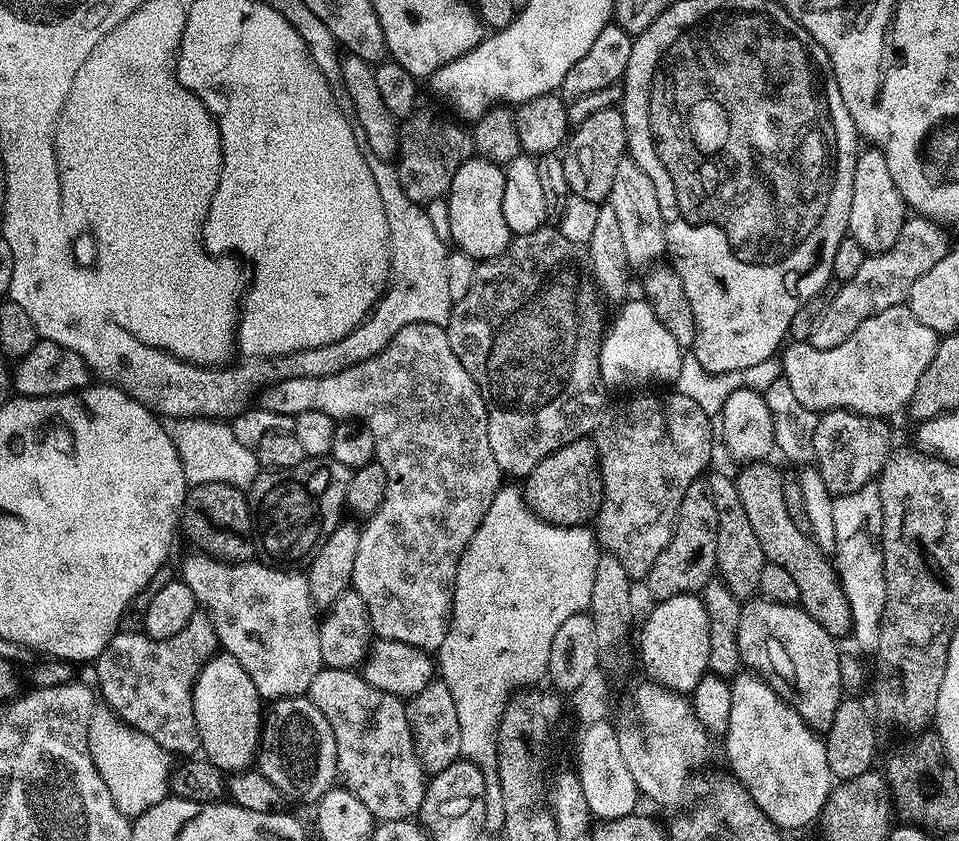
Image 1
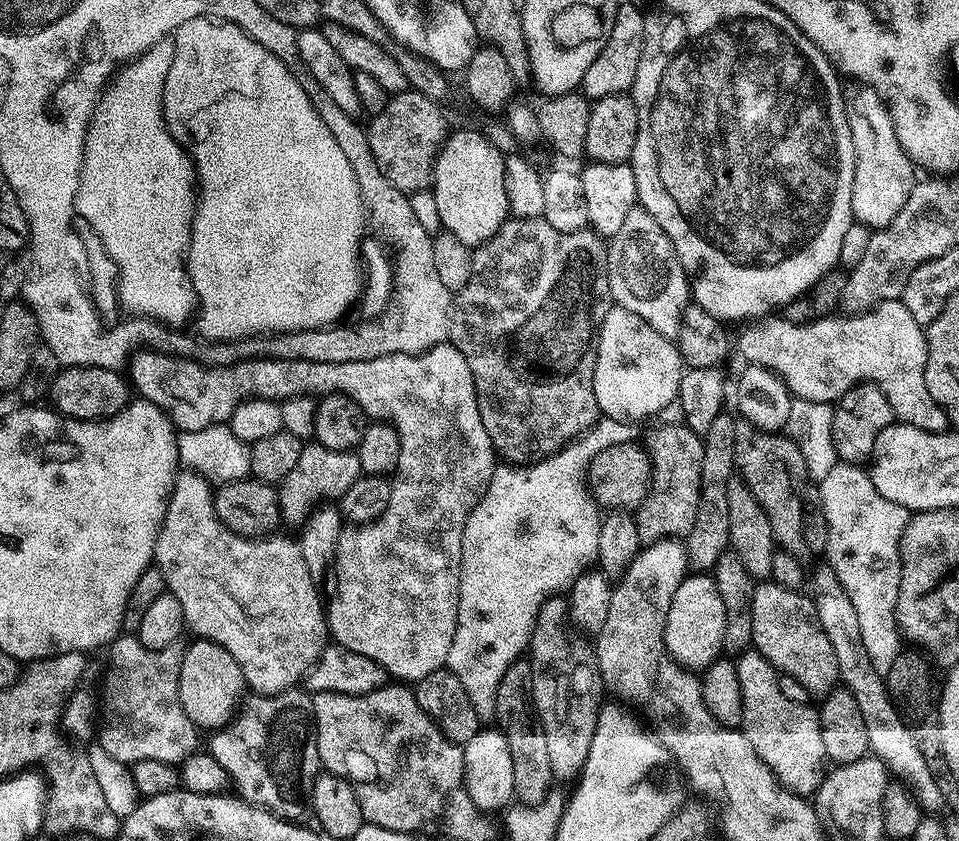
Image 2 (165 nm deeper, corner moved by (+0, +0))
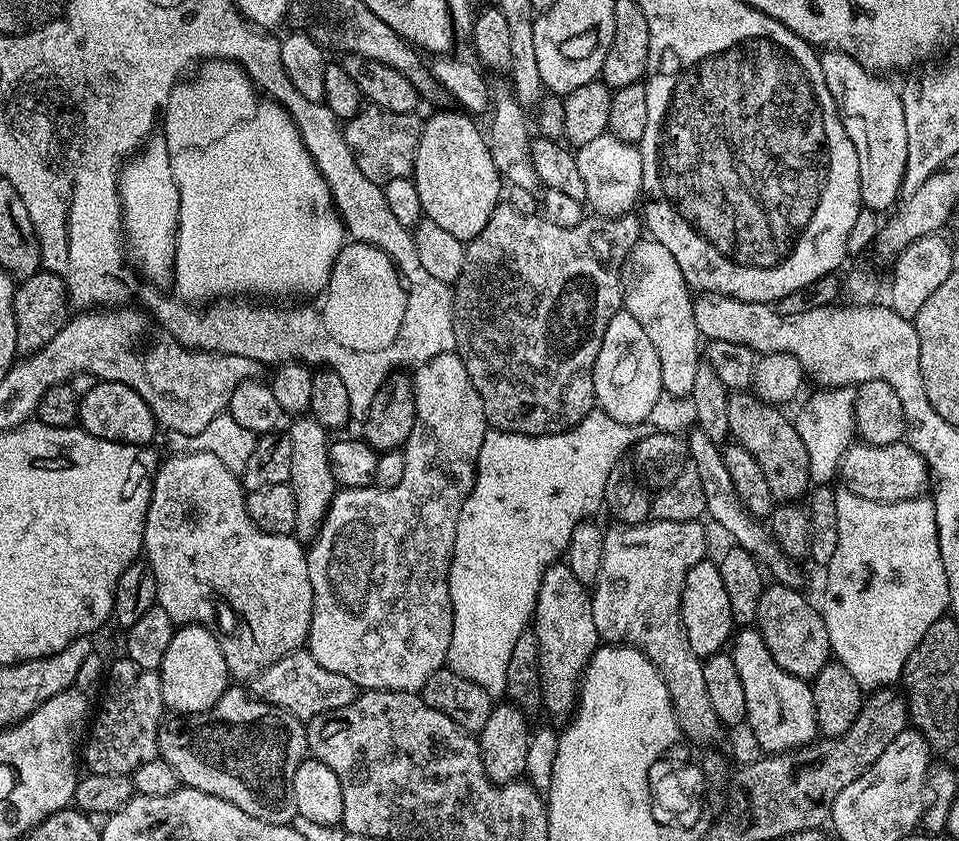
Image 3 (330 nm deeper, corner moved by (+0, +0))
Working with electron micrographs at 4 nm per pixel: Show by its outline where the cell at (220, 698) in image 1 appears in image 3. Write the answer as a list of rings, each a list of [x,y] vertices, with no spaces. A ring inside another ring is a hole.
[[[199,622],[195,624],[185,624],[183,626],[177,627],[173,631],[172,637],[170,638],[170,646],[166,646],[166,658],[162,658],[162,662],[159,666],[160,674],[160,689],[162,690],[162,702],[164,703],[165,709],[172,714],[191,714],[193,712],[205,712],[210,710],[215,706],[216,703],[222,698],[222,694],[230,687],[230,673],[228,667],[226,666],[226,658],[224,657],[224,652],[220,648],[220,641],[218,639],[217,633],[212,633],[213,629],[211,627],[205,626]]]

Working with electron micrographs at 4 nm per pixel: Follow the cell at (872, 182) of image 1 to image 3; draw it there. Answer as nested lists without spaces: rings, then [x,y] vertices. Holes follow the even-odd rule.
[[[824,50],[819,57],[826,86],[838,98],[843,132],[854,142],[854,150],[858,150],[860,203],[877,214],[887,213],[901,199],[900,188],[905,187],[906,114],[901,93],[879,80],[875,71],[863,68],[850,54]]]

